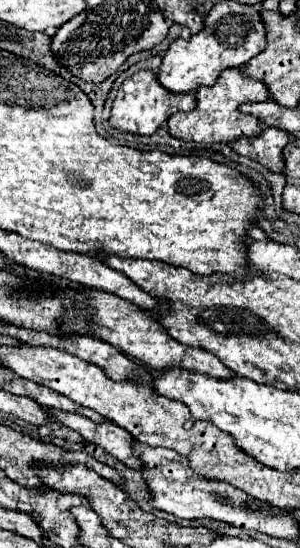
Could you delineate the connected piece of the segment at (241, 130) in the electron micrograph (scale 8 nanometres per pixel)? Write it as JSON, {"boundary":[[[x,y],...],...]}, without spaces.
{"boundary":[[[228,68],[220,74],[218,82],[214,86],[200,86],[196,90],[196,108],[192,112],[176,112],[168,120],[170,134],[182,140],[194,140],[194,142],[232,142],[240,136],[258,136],[262,132],[260,120],[254,116],[242,114],[238,106],[242,102],[260,102],[268,100],[270,92],[268,86],[252,76],[248,76],[242,68]]]}

